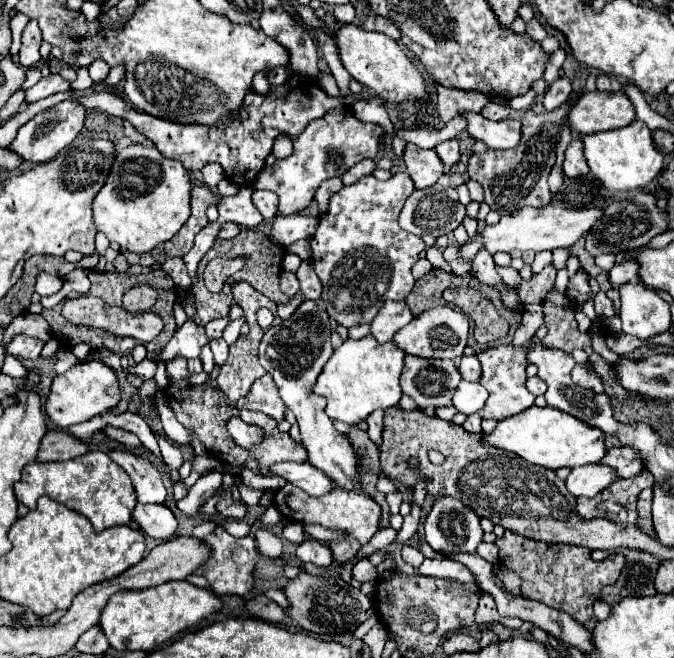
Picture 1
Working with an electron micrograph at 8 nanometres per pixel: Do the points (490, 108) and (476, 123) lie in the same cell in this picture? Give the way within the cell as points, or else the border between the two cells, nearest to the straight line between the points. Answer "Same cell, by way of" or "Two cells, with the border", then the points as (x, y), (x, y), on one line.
Two cells, with the border (480, 113), (482, 114), (482, 116), (485, 116), (486, 118), (489, 118), (493, 121), (505, 120), (506, 118), (509, 118), (513, 115)

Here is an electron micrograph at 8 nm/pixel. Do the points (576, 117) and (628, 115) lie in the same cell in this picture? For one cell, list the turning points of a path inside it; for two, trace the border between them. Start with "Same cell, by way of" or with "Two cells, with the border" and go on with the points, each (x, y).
Same cell, by way of (615, 113)

